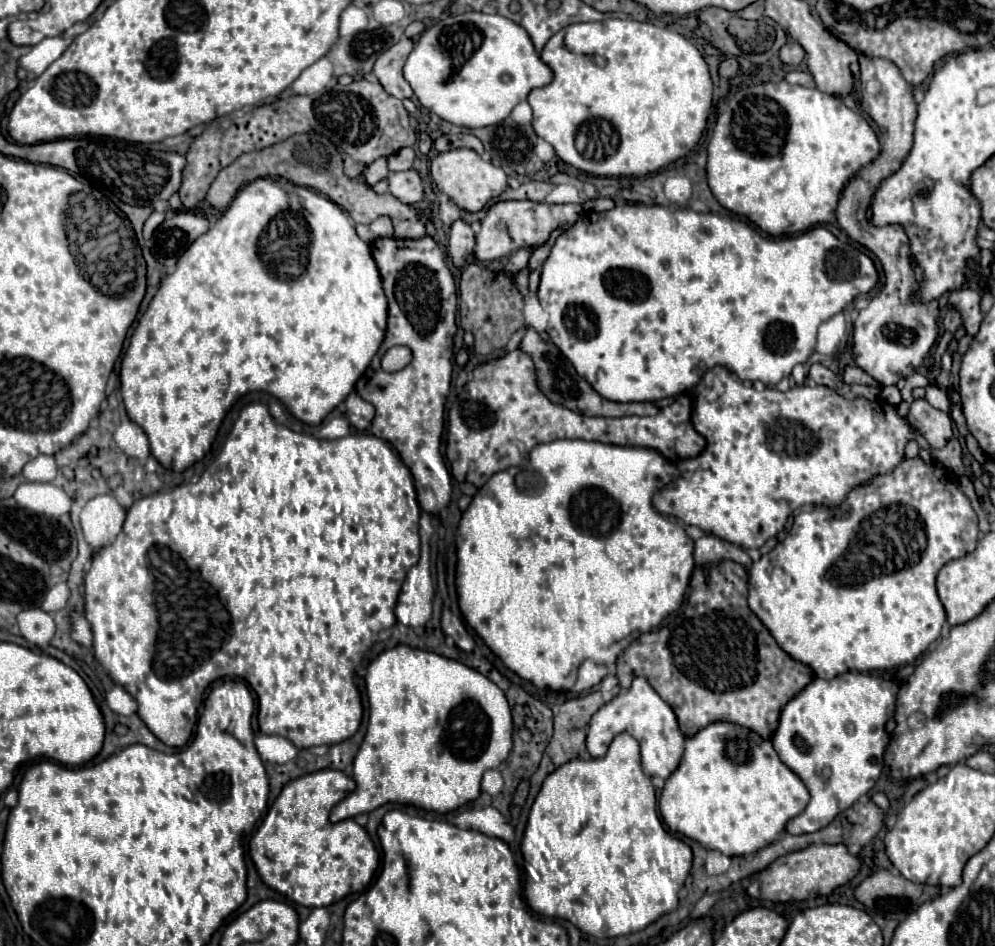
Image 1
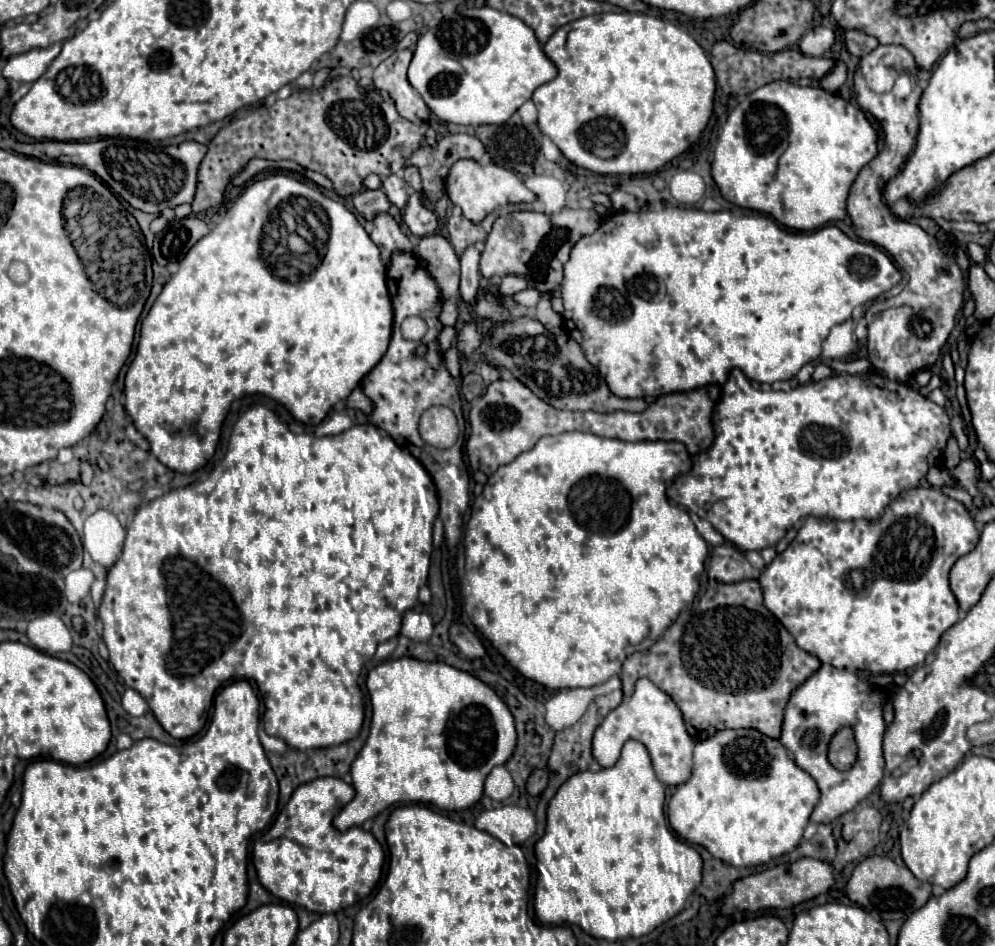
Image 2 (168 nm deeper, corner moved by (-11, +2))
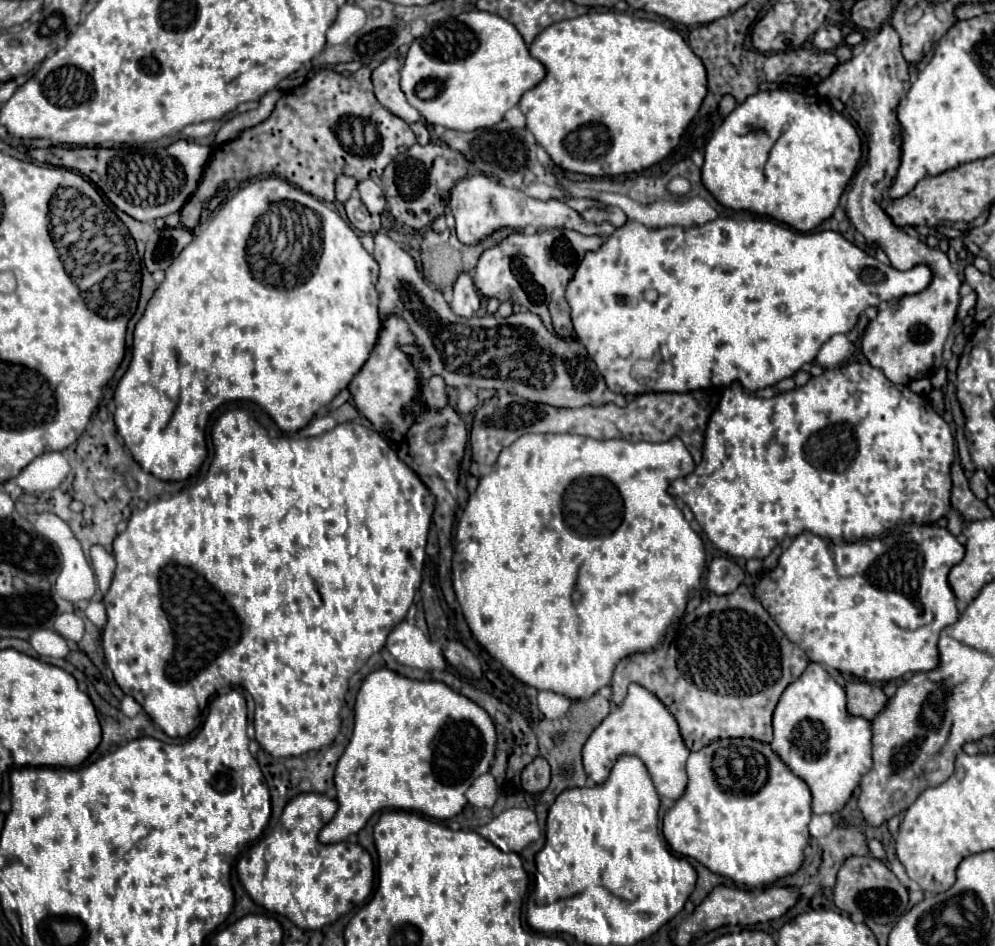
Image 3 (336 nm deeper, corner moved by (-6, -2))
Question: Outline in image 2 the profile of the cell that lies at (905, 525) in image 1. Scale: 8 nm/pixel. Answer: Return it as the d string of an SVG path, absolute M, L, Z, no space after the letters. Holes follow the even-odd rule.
M917 486L917 488L909 488L909 490L901 492L901 496L885 508L885 512L879 520L841 522L841 520L831 520L831 518L809 516L803 522L803 526L799 528L799 532L797 532L795 540L789 544L789 548L785 552L777 554L777 558L765 566L763 574L759 576L759 582L763 588L763 598L765 598L767 610L773 612L775 618L789 630L789 634L795 638L799 648L817 656L823 664L831 664L835 668L869 670L875 674L879 674L879 672L893 674L893 672L903 672L903 670L923 664L925 656L939 644L939 638L943 636L943 632L959 620L957 600L955 600L953 592L949 590L949 570L955 564L955 560L969 554L977 546L977 542L979 542L979 530L975 528L975 518L963 502L949 498L941 488Z

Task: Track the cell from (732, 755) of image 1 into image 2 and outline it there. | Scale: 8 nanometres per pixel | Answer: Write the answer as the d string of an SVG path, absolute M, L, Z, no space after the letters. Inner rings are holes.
M721 730L703 742L695 744L691 778L677 786L667 804L671 828L685 840L705 846L715 858L731 866L757 866L771 858L791 852L809 822L809 816L819 802L815 780L787 756L779 740L763 736L757 730Z

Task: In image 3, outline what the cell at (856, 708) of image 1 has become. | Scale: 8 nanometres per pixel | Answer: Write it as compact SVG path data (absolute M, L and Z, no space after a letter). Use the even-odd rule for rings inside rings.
M808 664L804 674L780 696L772 716L772 726L774 740L770 746L784 764L808 784L812 792L812 812L840 812L850 800L862 774L872 766L870 720L850 716L846 710L844 688L838 686L820 664Z

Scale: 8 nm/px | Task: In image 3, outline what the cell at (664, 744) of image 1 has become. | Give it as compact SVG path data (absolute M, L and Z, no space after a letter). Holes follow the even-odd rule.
M630 684L628 696L622 702L622 706L614 708L586 740L584 750L582 750L584 770L596 784L602 784L608 778L618 756L622 754L638 756L646 764L660 796L678 800L684 794L686 760L688 760L690 750L684 746L684 740L680 736L674 716L652 692L648 692L640 684Z

